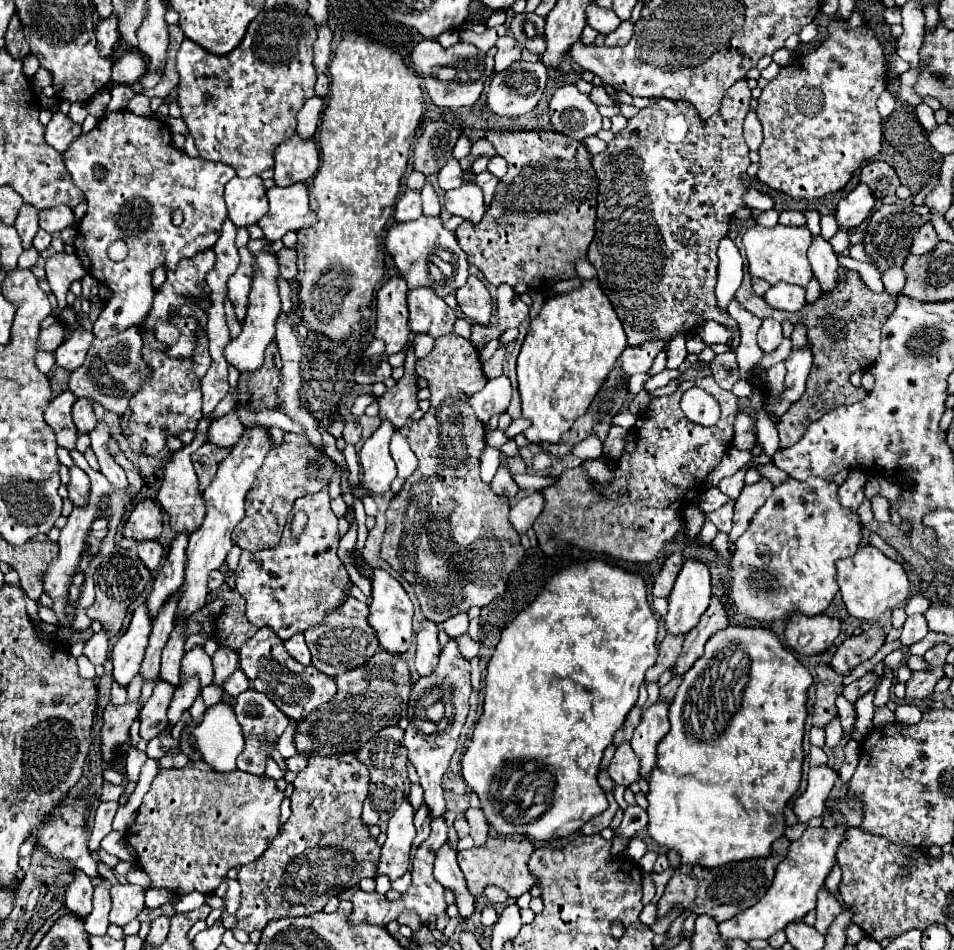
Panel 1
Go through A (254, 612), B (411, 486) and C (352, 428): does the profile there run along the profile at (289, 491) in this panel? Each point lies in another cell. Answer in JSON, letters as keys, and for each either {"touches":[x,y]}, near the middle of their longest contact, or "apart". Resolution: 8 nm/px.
{"A":{"touches":[265,549]},"B":"apart","C":"apart"}

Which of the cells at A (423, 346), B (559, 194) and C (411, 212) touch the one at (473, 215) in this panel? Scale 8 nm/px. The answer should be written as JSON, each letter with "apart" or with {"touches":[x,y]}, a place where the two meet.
{"A":"apart","B":{"touches":[479,220]},"C":"apart"}

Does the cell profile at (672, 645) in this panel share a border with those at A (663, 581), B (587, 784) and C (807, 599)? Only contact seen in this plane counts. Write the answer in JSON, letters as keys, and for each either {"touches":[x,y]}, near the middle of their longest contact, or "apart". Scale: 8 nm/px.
{"A":"apart","B":{"touches":[653,664]},"C":"apart"}

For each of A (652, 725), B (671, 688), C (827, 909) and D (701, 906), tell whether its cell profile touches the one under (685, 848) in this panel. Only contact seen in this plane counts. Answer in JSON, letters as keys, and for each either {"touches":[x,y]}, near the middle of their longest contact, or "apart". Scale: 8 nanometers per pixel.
{"A":{"touches":[661,740]},"B":{"touches":[678,688]},"C":"apart","D":{"touches":[734,861]}}

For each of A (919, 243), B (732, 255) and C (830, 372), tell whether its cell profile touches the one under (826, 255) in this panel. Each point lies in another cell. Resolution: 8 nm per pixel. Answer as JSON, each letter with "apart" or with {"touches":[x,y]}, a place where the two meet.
{"A":"apart","B":"apart","C":{"touches":[831,290]}}

